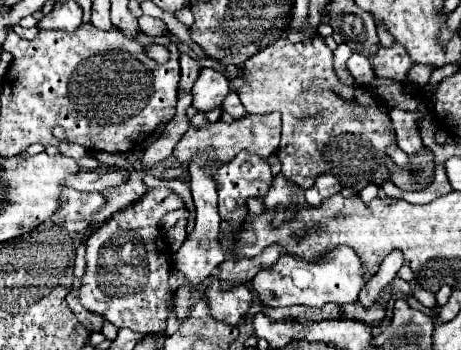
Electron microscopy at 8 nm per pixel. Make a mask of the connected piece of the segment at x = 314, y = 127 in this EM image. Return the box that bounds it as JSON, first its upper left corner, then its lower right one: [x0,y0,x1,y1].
[237,36,395,192]

